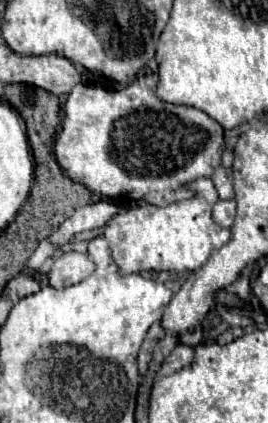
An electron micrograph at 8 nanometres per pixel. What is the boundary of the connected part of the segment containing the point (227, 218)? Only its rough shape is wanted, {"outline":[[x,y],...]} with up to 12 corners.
{"outline":[[219,200],[213,220],[231,228],[235,220],[235,200]]}

